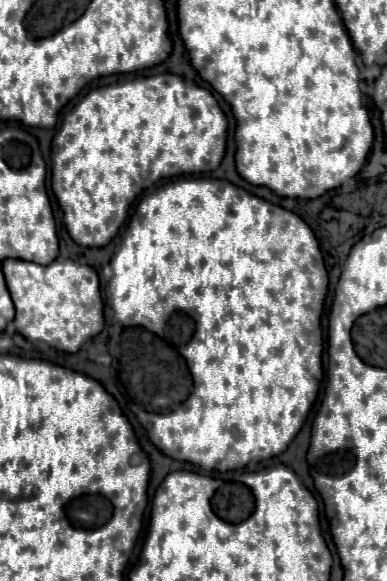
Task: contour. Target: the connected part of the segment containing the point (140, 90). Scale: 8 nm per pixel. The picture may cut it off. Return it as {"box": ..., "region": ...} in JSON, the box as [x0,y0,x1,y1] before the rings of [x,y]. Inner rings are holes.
{"box":[52,73,228,247],"region":[[[174,73],[134,77],[90,91],[62,121],[52,141],[52,189],[64,211],[70,237],[84,247],[102,247],[118,233],[134,199],[160,179],[214,171],[226,151],[228,119],[214,95]]]}

